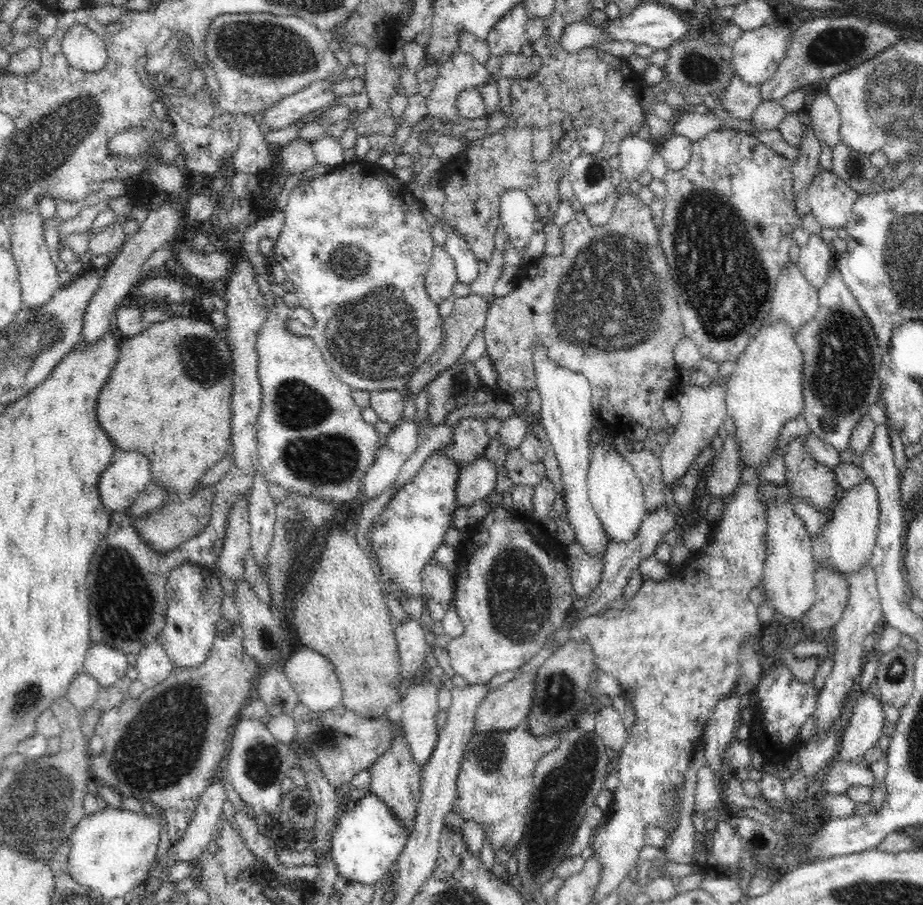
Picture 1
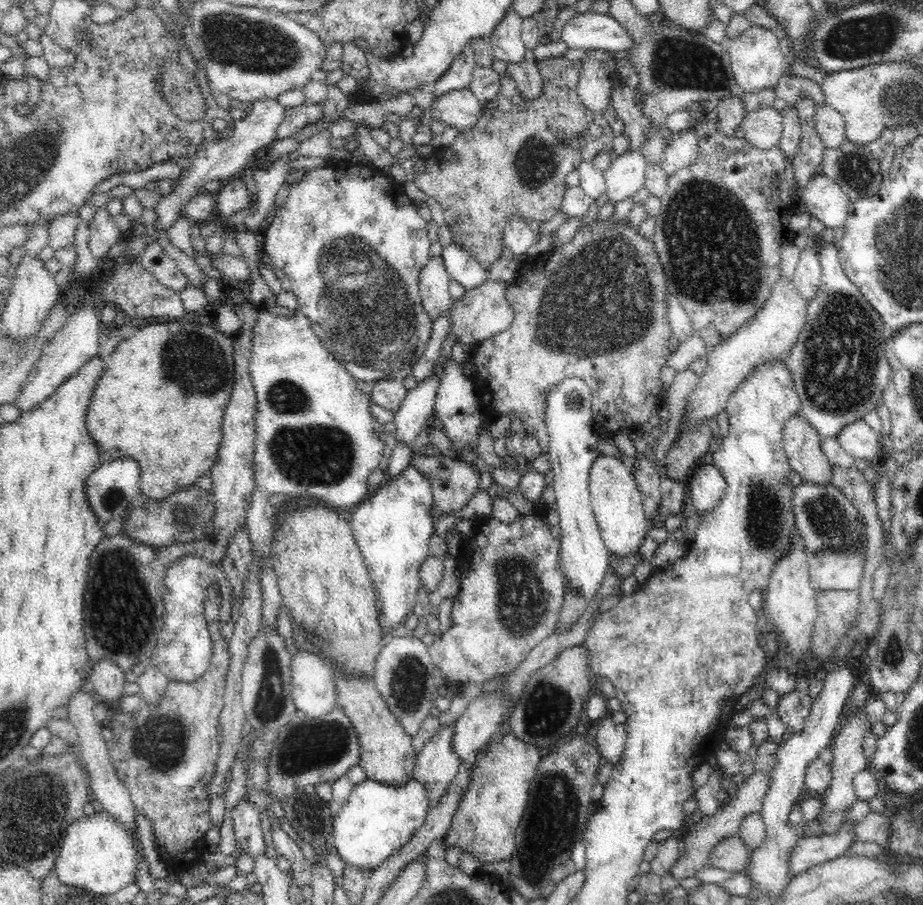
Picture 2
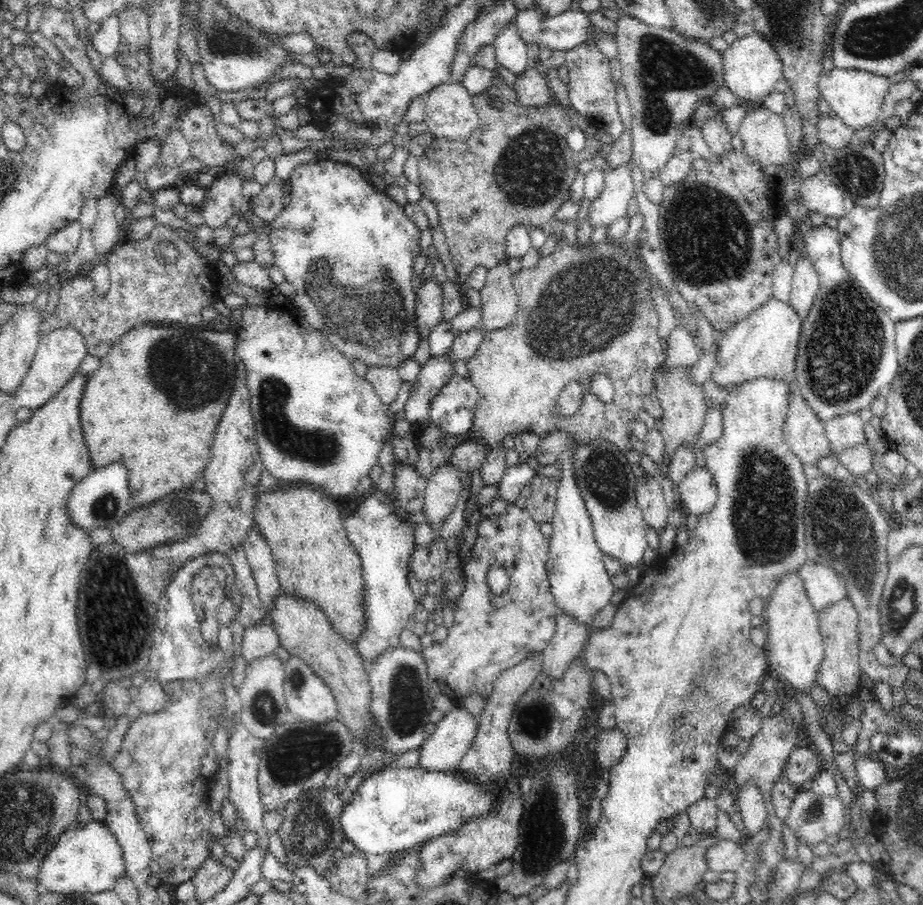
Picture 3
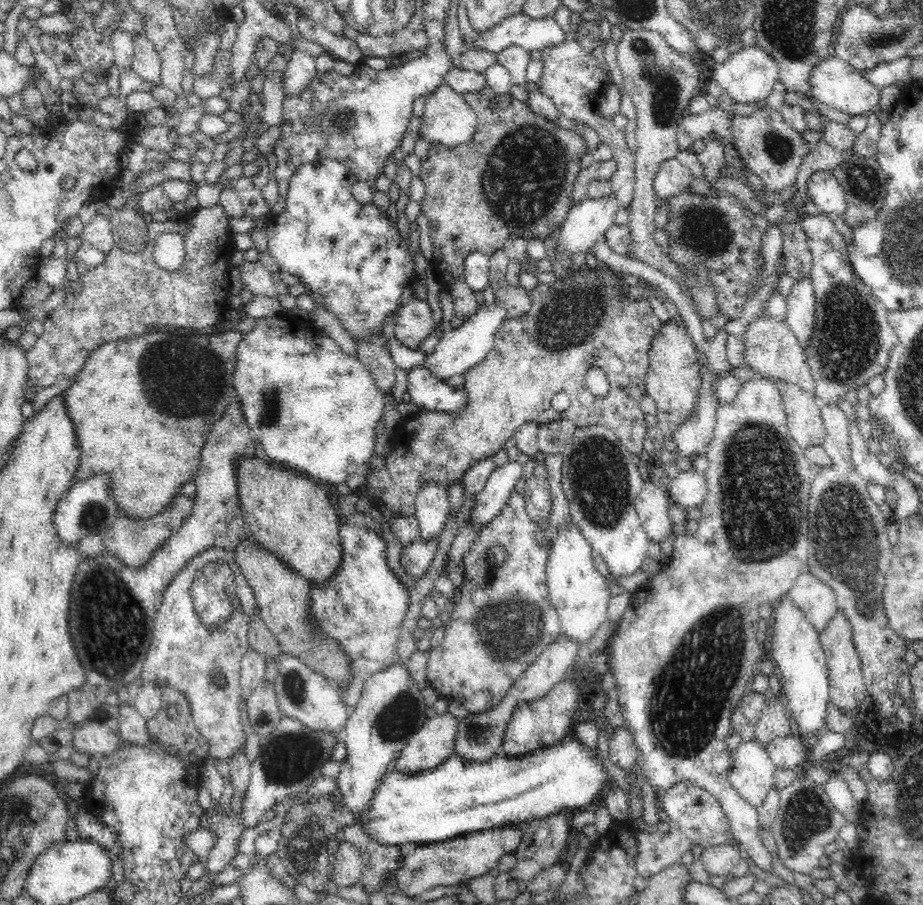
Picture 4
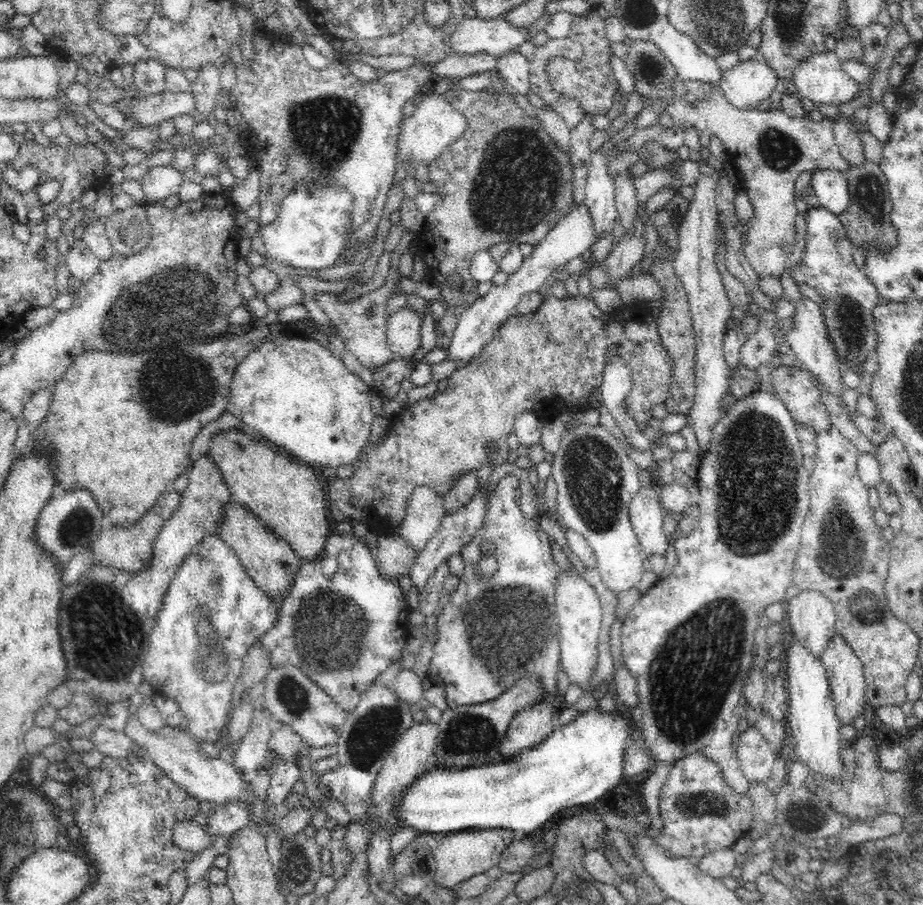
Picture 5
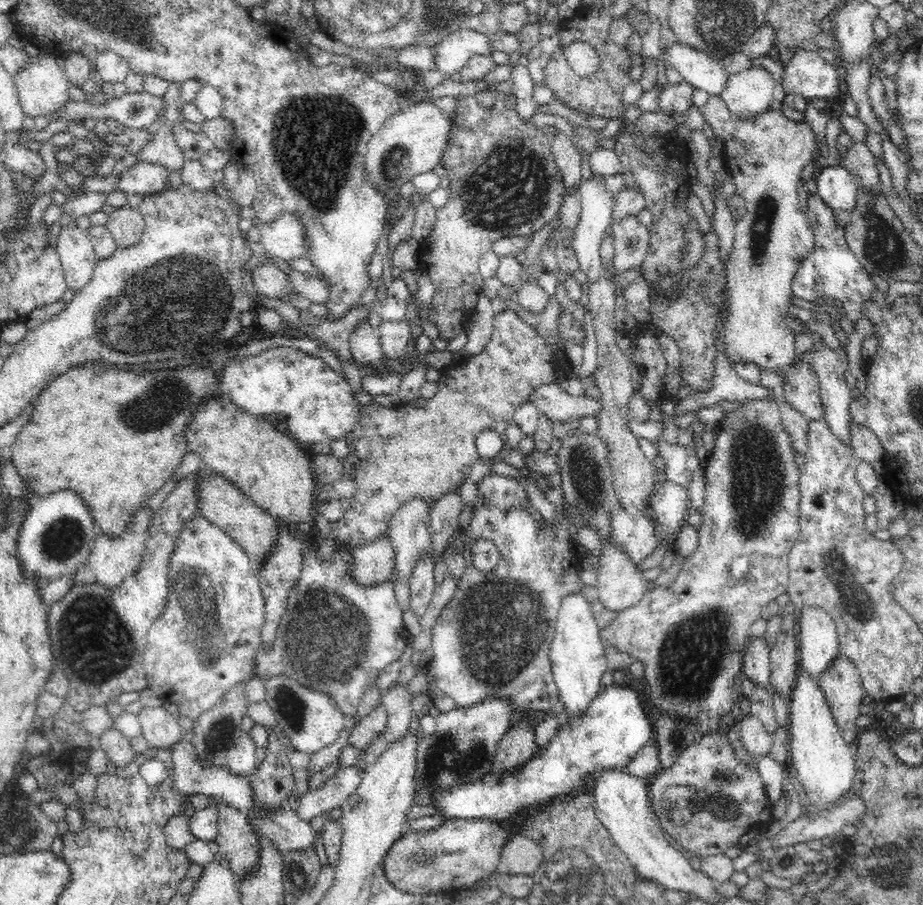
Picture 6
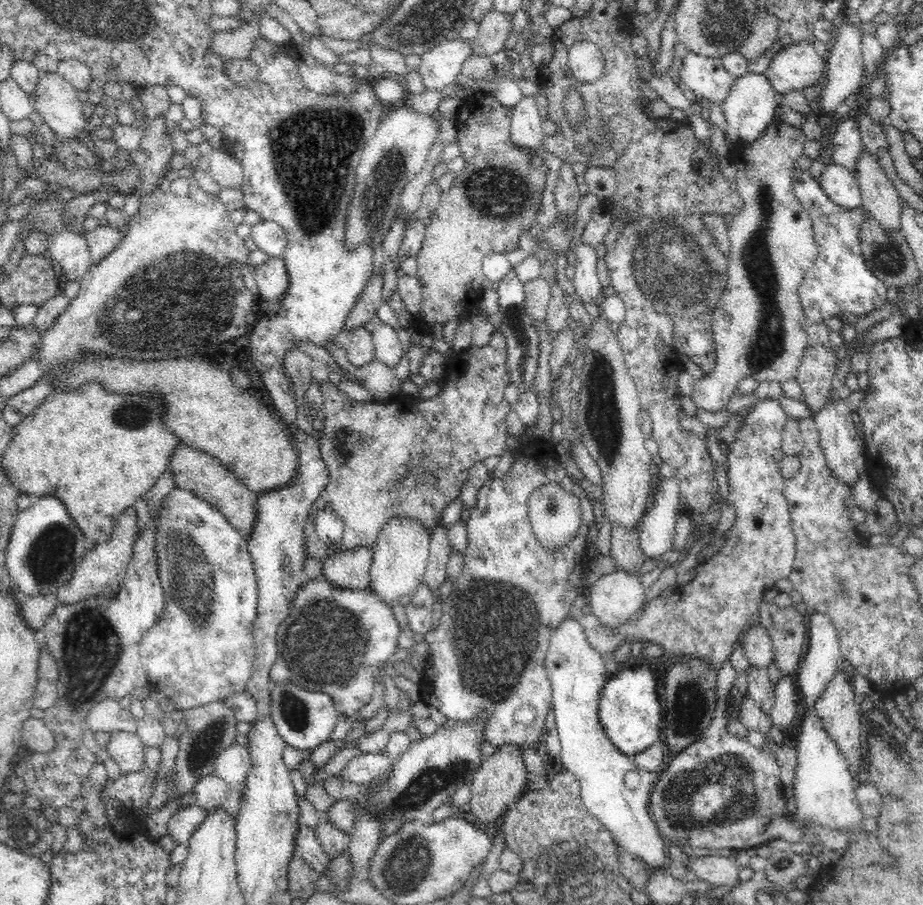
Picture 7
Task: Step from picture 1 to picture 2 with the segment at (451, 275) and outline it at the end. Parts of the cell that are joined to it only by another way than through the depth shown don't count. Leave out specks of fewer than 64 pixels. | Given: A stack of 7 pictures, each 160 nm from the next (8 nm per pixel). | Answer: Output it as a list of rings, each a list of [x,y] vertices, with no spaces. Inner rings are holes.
[[[441,256],[430,257],[419,276],[422,307],[433,321],[449,315],[454,298],[448,291],[451,276]]]

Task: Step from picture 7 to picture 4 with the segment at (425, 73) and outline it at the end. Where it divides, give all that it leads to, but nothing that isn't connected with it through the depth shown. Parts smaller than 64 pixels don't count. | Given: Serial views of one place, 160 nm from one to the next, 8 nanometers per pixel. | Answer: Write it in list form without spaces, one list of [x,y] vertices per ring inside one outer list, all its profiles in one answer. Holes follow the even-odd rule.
[[[465,4],[458,6],[458,14],[456,16],[458,17],[458,27],[462,33],[463,41],[468,49],[487,50],[488,52],[498,54],[506,46],[520,46],[529,52],[532,50],[543,51],[545,48],[560,44],[566,37],[566,32],[562,31],[562,28],[556,23],[554,17],[533,19],[520,12],[500,21],[495,27],[488,30],[476,31],[472,27],[472,23],[470,23]]]

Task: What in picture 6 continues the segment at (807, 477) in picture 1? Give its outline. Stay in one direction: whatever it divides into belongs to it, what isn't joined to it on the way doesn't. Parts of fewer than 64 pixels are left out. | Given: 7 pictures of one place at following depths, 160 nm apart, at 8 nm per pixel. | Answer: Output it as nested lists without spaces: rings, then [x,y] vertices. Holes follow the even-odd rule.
[[[798,359],[793,365],[786,366],[781,371],[776,370],[776,373],[781,374],[784,380],[783,394],[786,398],[786,402],[788,402],[794,410],[803,414],[808,420],[817,421],[823,418],[824,409],[820,394],[820,385],[818,384],[818,375],[816,375],[816,371],[814,371],[810,363]]]

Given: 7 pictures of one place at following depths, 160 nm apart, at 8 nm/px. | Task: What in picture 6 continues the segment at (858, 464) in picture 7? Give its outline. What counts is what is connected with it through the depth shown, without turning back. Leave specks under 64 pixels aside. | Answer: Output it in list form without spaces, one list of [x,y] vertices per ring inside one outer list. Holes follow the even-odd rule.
[[[813,336],[813,348],[809,352],[802,354],[799,359],[810,363],[816,375],[818,375],[818,384],[820,385],[820,394],[823,402],[823,419],[829,424],[836,438],[840,438],[842,443],[851,444],[852,435],[850,435],[850,403],[854,398],[850,395],[850,388],[844,381],[844,373],[848,368],[848,359],[844,350],[832,350],[820,337]]]

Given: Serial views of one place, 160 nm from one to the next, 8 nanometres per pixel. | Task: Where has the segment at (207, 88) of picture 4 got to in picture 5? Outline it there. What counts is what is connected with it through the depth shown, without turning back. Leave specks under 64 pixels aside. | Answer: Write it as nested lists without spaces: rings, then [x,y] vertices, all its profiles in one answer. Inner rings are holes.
[[[168,90],[130,100],[129,116],[141,126],[157,125],[163,119],[174,118],[195,110],[195,98],[191,91],[170,92]]]

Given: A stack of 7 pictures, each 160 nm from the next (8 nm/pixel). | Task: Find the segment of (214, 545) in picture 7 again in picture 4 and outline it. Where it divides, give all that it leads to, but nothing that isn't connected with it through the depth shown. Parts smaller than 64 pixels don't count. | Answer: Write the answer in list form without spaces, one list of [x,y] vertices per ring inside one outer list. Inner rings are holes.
[[[208,547],[188,562],[167,586],[162,604],[159,606],[154,620],[153,640],[141,673],[141,678],[144,682],[151,681],[159,687],[166,684],[168,687],[174,687],[174,689],[182,691],[186,695],[188,703],[190,703],[190,709],[192,709],[192,719],[194,719],[198,732],[208,741],[209,755],[216,759],[221,758],[226,762],[238,751],[245,752],[246,733],[244,733],[244,728],[240,723],[241,695],[239,694],[239,685],[242,658],[249,650],[248,630],[250,630],[250,620],[252,620],[256,608],[257,604],[252,587],[249,585],[241,568],[235,562],[235,554],[224,548]],[[212,562],[226,563],[232,568],[233,585],[235,586],[235,590],[226,592],[232,599],[232,614],[228,617],[224,626],[217,629],[206,627],[202,623],[190,594],[190,586],[196,573],[206,563]]]

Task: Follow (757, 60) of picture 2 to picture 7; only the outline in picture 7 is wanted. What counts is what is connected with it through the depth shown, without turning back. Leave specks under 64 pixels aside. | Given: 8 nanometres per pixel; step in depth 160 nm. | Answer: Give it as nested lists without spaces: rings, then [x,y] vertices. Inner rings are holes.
[[[751,73],[738,77],[732,90],[728,92],[722,104],[723,114],[728,123],[725,135],[727,141],[734,145],[750,146],[756,142],[772,119],[776,117],[778,103],[774,98],[776,91],[772,88],[769,78],[763,73]]]

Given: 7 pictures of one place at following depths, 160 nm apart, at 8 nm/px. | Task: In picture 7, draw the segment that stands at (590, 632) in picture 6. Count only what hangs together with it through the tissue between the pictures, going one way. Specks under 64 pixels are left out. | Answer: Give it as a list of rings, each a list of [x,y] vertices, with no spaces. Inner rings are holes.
[[[566,618],[551,634],[549,648],[545,657],[545,668],[552,686],[552,707],[556,715],[556,729],[558,729],[563,765],[578,780],[581,798],[586,808],[600,824],[612,834],[614,841],[626,853],[644,861],[651,870],[668,870],[670,857],[667,841],[660,834],[655,820],[649,813],[649,800],[659,775],[656,772],[639,769],[633,759],[618,751],[614,743],[608,739],[603,730],[598,715],[600,696],[603,687],[609,680],[605,664],[607,658],[600,655],[586,641],[586,635],[579,619]]]

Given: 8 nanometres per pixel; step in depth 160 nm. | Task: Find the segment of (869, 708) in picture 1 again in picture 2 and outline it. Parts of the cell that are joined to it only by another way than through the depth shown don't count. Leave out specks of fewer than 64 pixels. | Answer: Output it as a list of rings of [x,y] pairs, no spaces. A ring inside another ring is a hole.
[[[864,704],[860,709],[854,710],[851,718],[846,720],[846,722],[842,722],[842,726],[833,738],[833,743],[831,744],[833,759],[830,764],[833,778],[830,788],[822,796],[823,801],[820,813],[815,818],[819,823],[822,823],[822,820],[826,820],[828,811],[845,810],[853,802],[859,800],[854,789],[853,779],[861,770],[864,770],[868,766],[868,756],[862,751],[862,739],[864,734],[872,732],[872,723],[866,719],[866,705]]]

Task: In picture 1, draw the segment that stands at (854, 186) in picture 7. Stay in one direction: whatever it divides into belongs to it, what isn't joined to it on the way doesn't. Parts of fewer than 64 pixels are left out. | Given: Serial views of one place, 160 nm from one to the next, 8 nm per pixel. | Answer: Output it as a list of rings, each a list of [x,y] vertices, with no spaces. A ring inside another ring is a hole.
[[[821,169],[808,188],[807,198],[811,213],[822,228],[837,230],[845,228],[859,195],[837,175]]]

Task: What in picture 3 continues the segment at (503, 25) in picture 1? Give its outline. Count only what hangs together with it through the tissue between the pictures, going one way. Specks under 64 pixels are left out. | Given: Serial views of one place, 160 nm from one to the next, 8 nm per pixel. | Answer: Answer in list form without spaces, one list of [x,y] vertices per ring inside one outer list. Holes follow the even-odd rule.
[[[513,20],[502,27],[493,42],[497,64],[516,74],[522,74],[531,65],[526,55],[526,43],[519,37]]]

